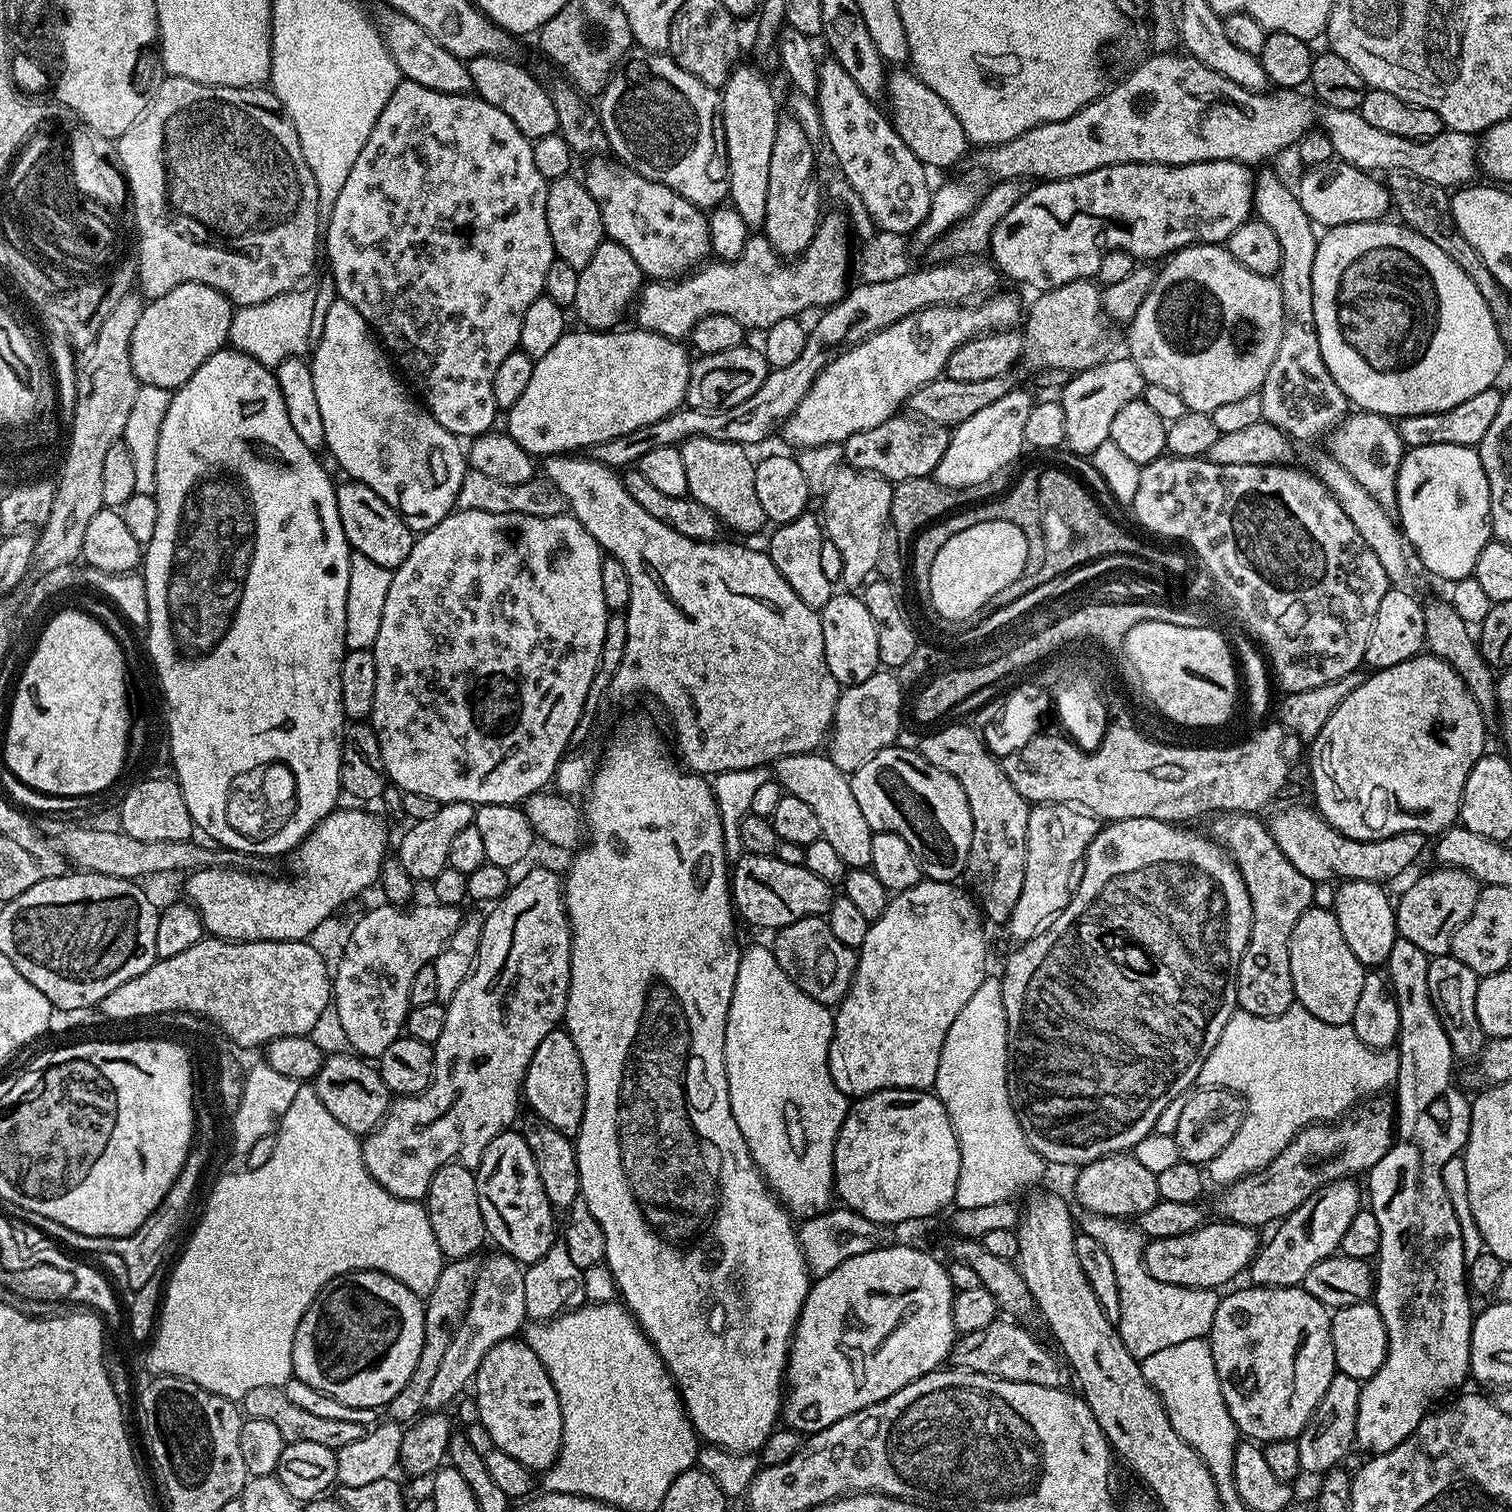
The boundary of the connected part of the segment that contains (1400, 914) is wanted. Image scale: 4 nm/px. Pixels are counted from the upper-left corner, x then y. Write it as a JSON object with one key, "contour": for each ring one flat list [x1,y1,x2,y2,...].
{"contour":[[1436,866,1433,872,1420,876,1395,901,1396,931,1406,942,1414,942,1418,950,1427,956,1449,955,1454,930,1470,918,1470,910,1474,910,1474,902,1478,902,1478,894,1482,885,1469,872,1460,868]]}

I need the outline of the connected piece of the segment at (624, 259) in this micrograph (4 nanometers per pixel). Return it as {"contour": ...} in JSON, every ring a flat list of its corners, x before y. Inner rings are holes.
{"contour":[[605,238,594,250,590,262,578,271,578,291,574,293,571,307,581,320,583,327,588,330,612,330,624,316,624,311,633,307,639,297,646,277,644,271,634,262,634,258,618,242]]}

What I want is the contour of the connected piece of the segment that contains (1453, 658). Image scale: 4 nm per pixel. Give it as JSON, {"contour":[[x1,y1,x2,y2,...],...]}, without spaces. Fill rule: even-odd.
{"contour":[[1447,599,1427,601,1424,604,1424,617,1426,618,1426,638,1424,639,1427,651,1431,655,1444,660,1462,678,1462,682,1470,690,1470,694,1478,702,1480,713,1486,718,1497,715,1496,678,1497,673,1484,661,1480,653,1480,646,1473,629,1452,609]]}

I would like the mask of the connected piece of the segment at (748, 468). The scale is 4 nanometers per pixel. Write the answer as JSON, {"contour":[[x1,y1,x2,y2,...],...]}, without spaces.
{"contour":[[695,436,679,445,679,450,686,468,687,495,702,502,702,506,713,512,725,529,733,528,736,532,760,532,766,527,769,521,754,490,756,465,753,457,748,457,749,449,745,445]]}

